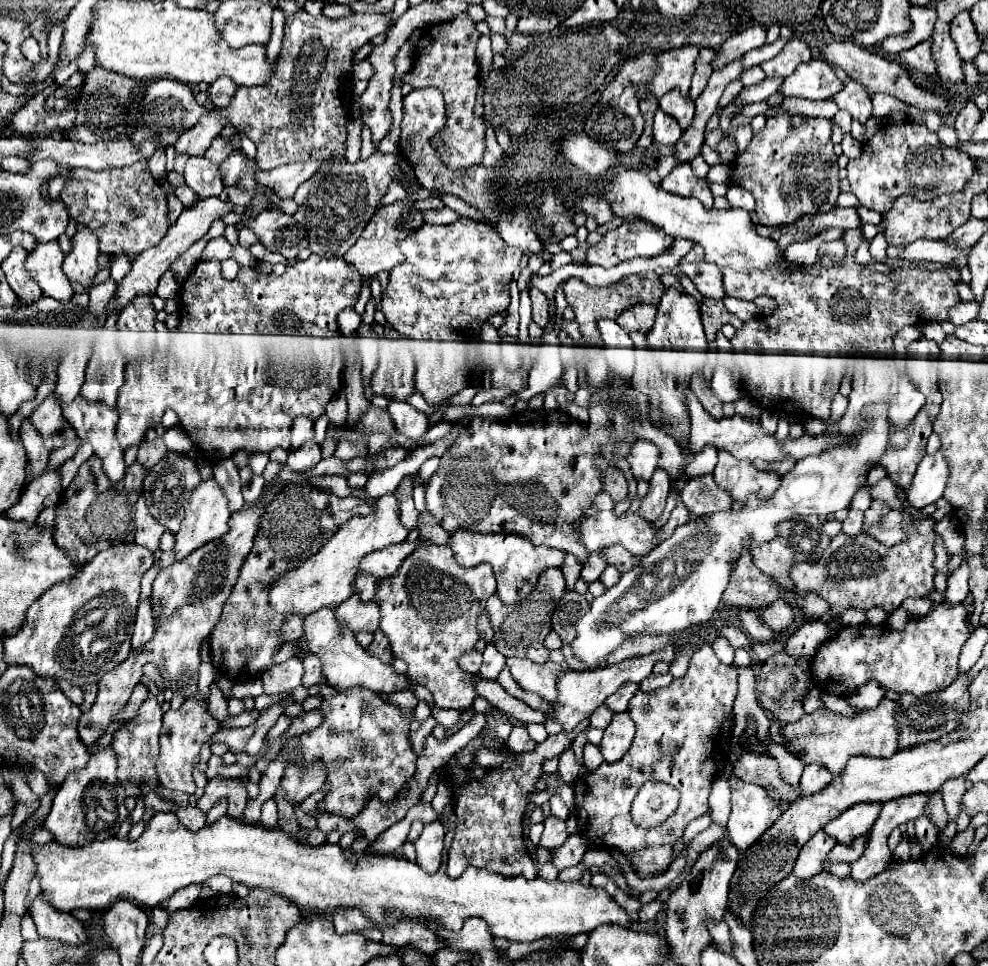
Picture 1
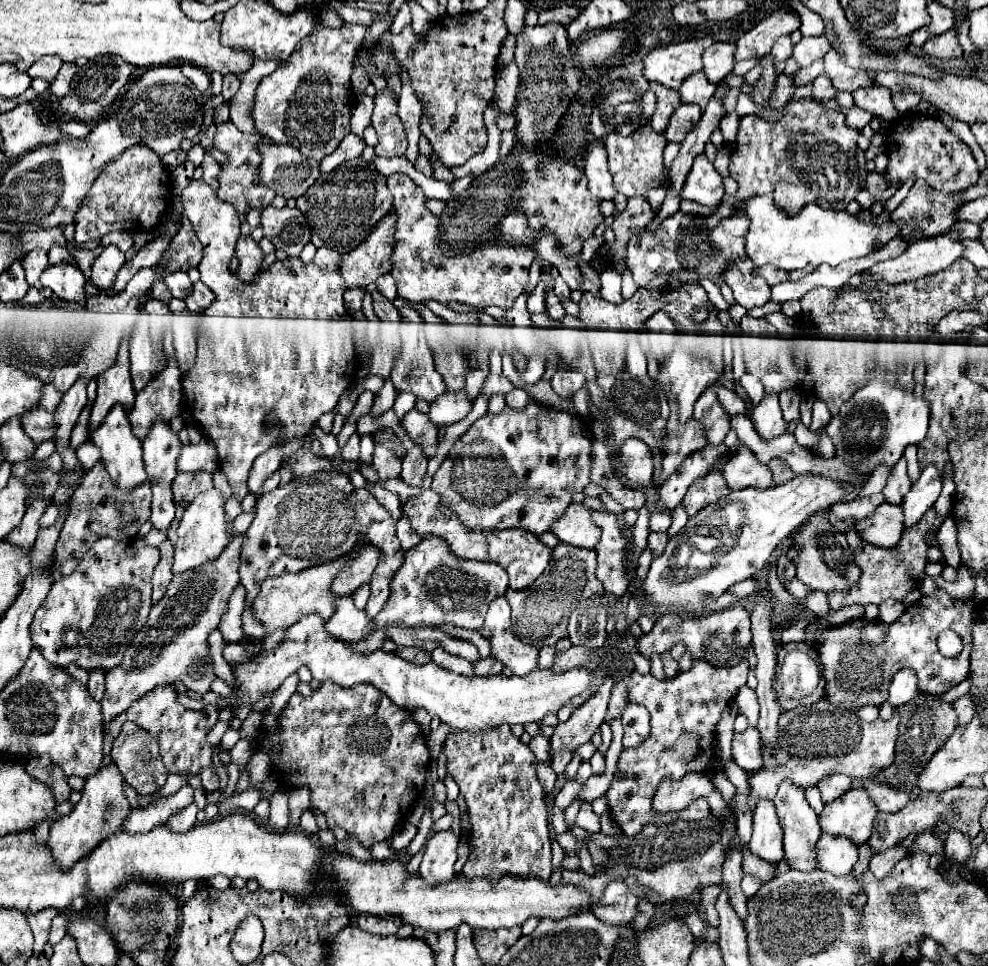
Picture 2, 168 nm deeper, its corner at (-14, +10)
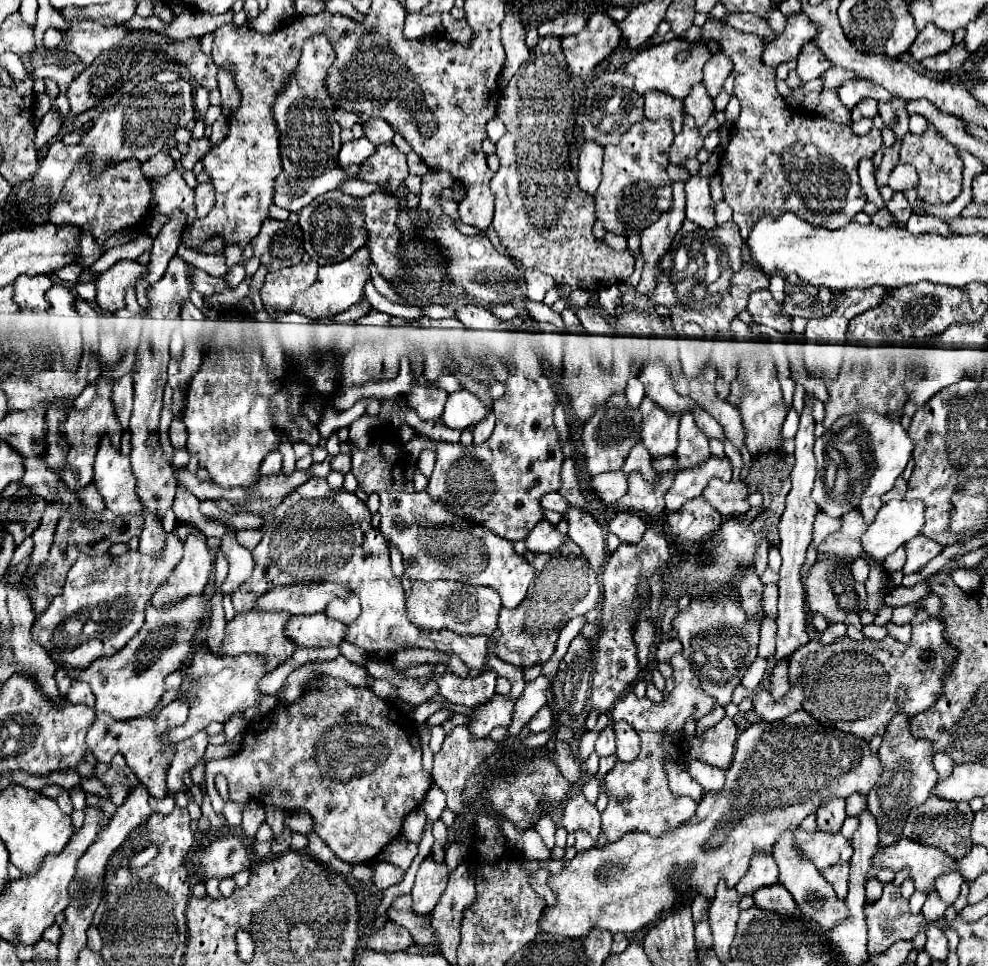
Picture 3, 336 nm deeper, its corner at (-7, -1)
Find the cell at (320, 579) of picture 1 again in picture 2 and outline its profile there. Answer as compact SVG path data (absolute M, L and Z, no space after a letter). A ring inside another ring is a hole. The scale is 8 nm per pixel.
M360 536L358 544L352 548L352 552L348 552L332 562L312 566L312 568L306 568L296 574L282 574L276 578L266 578L262 582L260 594L254 600L254 616L266 626L266 632L274 632L280 626L288 628L290 624L298 622L302 616L306 616L310 612L318 612L324 620L328 620L336 612L336 594L332 594L330 586L332 586L334 578L338 576L338 572L344 570L344 566L348 566L348 562L354 560L356 554L366 546L364 542L366 542L366 536Z

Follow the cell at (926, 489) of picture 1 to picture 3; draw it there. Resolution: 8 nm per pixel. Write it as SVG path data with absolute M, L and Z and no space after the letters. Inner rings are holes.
M897 501L885 503L875 521L867 527L861 537L863 553L873 561L885 561L887 555L895 553L909 539L919 535L919 527L925 523L925 509L919 501Z

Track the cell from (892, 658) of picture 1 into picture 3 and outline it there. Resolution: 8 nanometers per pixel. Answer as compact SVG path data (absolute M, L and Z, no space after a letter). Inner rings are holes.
M917 609L915 617L911 619L911 643L901 643L893 637L885 637L881 641L873 641L873 639L863 639L863 643L855 643L853 639L843 637L841 641L833 643L833 645L825 645L817 639L809 641L807 645L803 645L791 659L789 663L789 685L799 683L799 677L805 677L805 701L803 701L803 709L817 719L821 725L825 727L835 727L839 731L847 731L853 733L861 739L865 739L867 743L875 737L875 735L883 735L885 733L885 725L891 721L893 715L897 713L905 713L907 717L913 717L925 709L929 709L941 695L941 675L943 671L951 669L951 663L955 663L955 649L943 639L943 623L935 617L931 617L925 609ZM931 649L933 657L929 661L923 661L923 651ZM899 689L907 691L907 699L903 705L897 703L897 693Z

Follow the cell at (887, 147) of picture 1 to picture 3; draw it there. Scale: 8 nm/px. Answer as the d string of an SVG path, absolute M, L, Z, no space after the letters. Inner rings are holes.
M929 123L927 131L923 135L907 133L903 137L901 147L901 161L915 165L919 173L919 185L917 195L925 203L951 203L961 193L961 173L963 173L963 161L955 147Z

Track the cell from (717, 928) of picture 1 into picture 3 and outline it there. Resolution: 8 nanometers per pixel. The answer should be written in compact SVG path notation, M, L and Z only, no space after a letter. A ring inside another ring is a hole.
M695 895L695 897L693 897L691 909L693 909L693 919L695 919L695 921L703 919L703 915L705 915L705 911L707 911L707 905L709 905L707 897L703 897L703 895Z

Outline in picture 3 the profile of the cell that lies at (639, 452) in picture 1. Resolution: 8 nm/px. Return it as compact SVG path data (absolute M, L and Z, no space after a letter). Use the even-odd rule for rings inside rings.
M607 471L591 477L591 493L597 495L603 503L613 505L627 493L627 477L623 471Z

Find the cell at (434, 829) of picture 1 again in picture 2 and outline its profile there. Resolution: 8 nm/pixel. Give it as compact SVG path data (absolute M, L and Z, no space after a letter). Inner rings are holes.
M452 830L436 832L426 844L420 874L426 876L426 880L430 880L432 884L450 880L450 876L454 876L456 848L458 848L458 836Z

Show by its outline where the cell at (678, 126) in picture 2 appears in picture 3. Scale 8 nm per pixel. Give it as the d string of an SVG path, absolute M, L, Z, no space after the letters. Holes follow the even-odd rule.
M687 115L683 123L683 131L675 137L675 143L671 147L669 161L673 165L681 165L685 159L695 157L701 147L703 147L703 137L699 135L699 129L695 127L693 119Z

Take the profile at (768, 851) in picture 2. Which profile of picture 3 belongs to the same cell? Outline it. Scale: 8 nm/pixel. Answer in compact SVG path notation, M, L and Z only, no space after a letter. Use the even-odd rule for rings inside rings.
M755 855L751 859L751 871L739 881L737 893L739 895L753 895L761 887L775 885L779 881L779 869L771 855Z

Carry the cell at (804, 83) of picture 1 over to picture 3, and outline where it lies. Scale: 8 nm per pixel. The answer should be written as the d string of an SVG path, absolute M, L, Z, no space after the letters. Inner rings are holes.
M853 79L851 83L843 83L843 87L839 87L839 99L843 101L843 105L847 109L853 109L859 101L863 99L875 99L875 101L891 101L895 99L887 89L867 81L867 79Z

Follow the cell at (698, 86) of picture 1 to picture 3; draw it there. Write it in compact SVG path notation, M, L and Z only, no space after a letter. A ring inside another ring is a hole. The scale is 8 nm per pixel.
M713 53L711 59L705 63L705 67L703 67L703 85L707 87L707 91L711 93L713 99L723 89L723 83L729 77L729 73L731 73L731 59L727 55Z

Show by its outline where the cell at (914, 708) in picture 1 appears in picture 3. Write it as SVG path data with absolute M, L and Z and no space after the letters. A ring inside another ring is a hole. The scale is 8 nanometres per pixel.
M895 715L887 725L877 755L881 759L883 773L879 775L875 787L867 795L867 809L871 811L871 815L875 815L879 831L901 837L909 811L925 803L933 795L933 787L937 785L937 773L931 763L933 747L925 739L915 739L909 733L909 719L905 715Z

